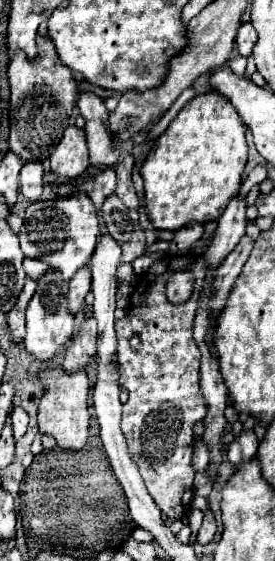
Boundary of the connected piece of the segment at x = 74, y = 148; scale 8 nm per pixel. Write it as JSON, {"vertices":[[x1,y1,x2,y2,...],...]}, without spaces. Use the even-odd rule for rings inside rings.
{"vertices":[[67,126,59,146,49,156,51,170,63,178,77,178,89,166,89,150,85,140,85,130,77,126]]}

